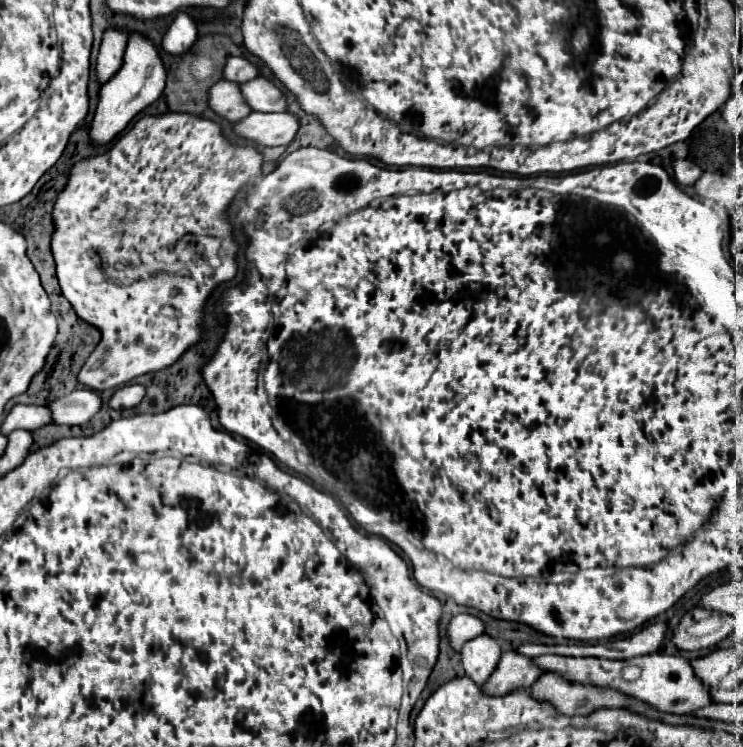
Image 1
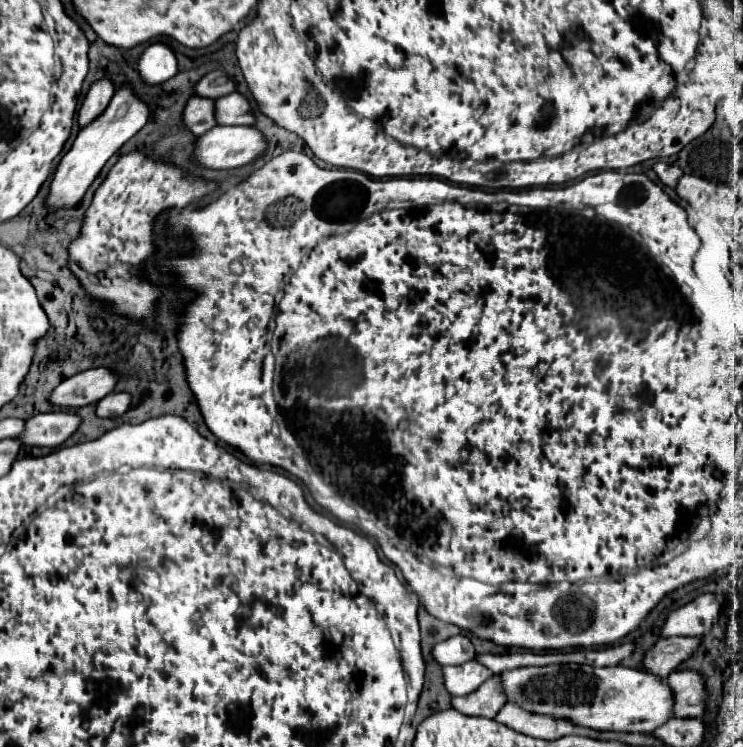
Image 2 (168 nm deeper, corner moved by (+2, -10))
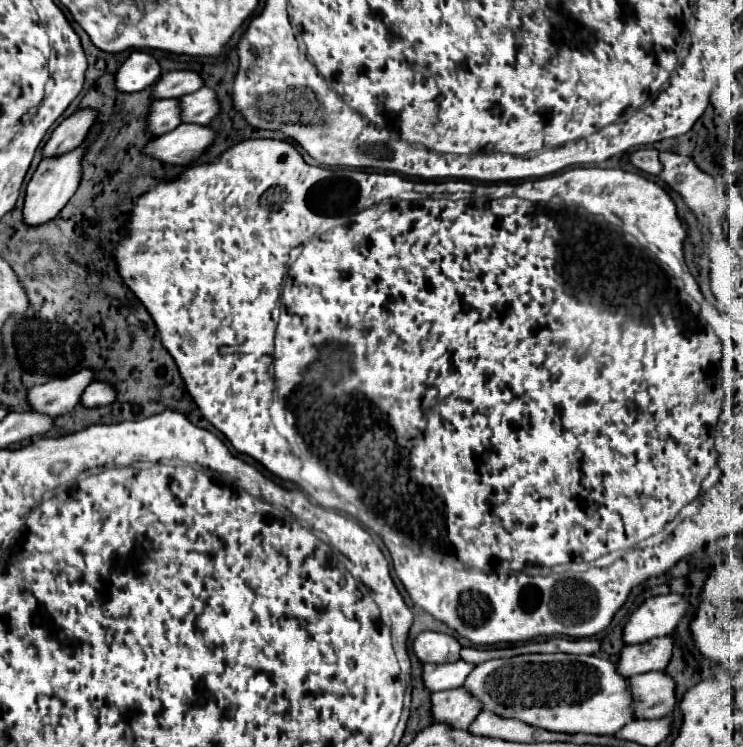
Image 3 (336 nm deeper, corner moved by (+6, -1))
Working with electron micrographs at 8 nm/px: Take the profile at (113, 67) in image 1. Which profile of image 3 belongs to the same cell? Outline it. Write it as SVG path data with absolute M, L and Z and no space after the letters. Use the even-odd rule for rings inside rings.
M84 109L84 111L76 111L72 117L64 119L50 135L50 139L46 141L44 149L42 149L42 157L60 157L62 153L70 153L70 149L76 149L88 135L92 121L94 121L96 113Z

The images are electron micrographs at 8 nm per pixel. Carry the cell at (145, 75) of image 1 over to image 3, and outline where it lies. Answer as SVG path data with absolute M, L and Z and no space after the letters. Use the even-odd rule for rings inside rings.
M90 135L84 139L84 143L78 149L74 149L62 157L52 157L52 159L40 161L38 169L34 171L32 179L26 185L26 197L24 197L24 207L22 207L22 215L24 215L26 225L36 227L36 225L48 223L50 219L54 219L60 213L60 209L76 193L78 183L80 183L80 161L82 161L88 141L90 141Z

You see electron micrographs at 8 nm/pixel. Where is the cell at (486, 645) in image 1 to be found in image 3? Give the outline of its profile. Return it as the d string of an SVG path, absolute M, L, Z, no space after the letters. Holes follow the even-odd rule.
M456 661L456 663L442 663L442 665L430 665L426 663L422 669L422 681L428 691L446 691L456 689L464 685L464 679L474 669L472 663Z

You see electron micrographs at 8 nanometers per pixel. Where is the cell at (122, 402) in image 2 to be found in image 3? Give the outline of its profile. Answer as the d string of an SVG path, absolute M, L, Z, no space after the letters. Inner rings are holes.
M92 381L92 383L84 389L84 393L82 393L82 397L80 397L80 403L82 403L84 407L100 407L100 405L110 405L110 403L114 403L114 399L116 399L114 387L110 387L108 383Z

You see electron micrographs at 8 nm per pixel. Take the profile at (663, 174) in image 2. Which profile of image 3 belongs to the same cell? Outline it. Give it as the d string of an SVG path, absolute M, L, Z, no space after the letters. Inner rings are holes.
M638 149L638 151L630 153L630 163L634 167L638 167L640 171L650 173L650 175L658 175L662 169L656 149Z

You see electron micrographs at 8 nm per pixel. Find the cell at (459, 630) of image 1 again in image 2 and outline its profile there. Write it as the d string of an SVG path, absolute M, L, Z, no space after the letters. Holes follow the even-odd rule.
M464 634L452 636L452 638L436 644L434 650L432 650L432 654L434 654L434 658L442 666L448 666L448 664L464 664L466 660L472 660L476 656L474 644Z

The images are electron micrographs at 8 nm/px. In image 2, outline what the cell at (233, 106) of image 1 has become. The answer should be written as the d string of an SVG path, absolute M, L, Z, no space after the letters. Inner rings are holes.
M192 96L184 108L184 124L196 136L212 130L216 126L216 116L212 114L212 98Z

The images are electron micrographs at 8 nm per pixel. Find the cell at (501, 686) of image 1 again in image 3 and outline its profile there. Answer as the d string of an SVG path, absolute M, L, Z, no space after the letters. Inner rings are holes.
M462 687L432 693L432 721L444 721L446 725L452 725L452 729L468 729L480 709L478 701Z

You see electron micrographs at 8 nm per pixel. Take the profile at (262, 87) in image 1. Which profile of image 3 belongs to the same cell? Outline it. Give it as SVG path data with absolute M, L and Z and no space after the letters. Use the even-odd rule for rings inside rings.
M202 87L196 93L184 95L178 99L180 103L180 121L194 125L208 125L220 111L220 103L216 93L210 87Z

